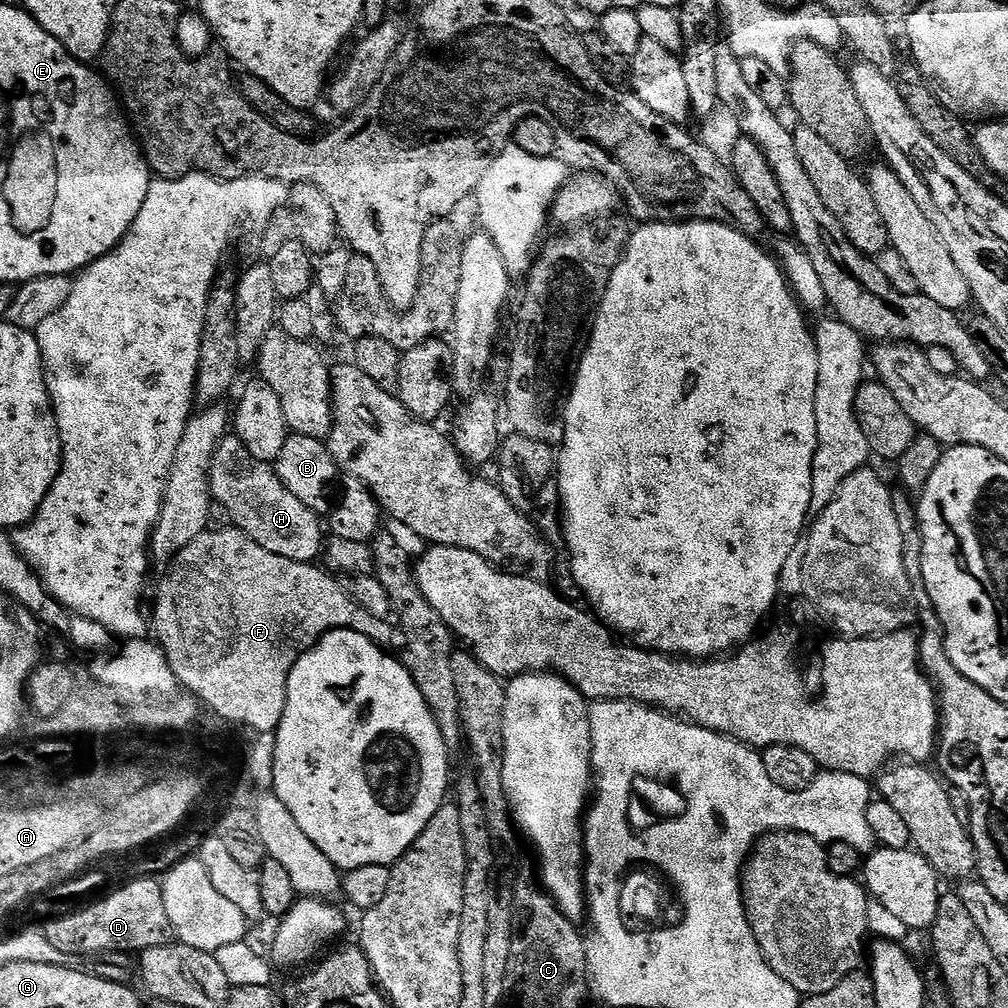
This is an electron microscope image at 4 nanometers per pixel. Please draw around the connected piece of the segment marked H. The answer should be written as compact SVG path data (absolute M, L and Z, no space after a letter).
M225 436L214 454L208 477L213 501L226 506L231 523L251 540L258 542L258 546L270 550L270 554L278 554L303 564L311 564L317 559L315 556L321 555L321 517L302 506L302 502L298 502L298 498L294 498L294 494L282 486L275 467L254 458L239 436Z

